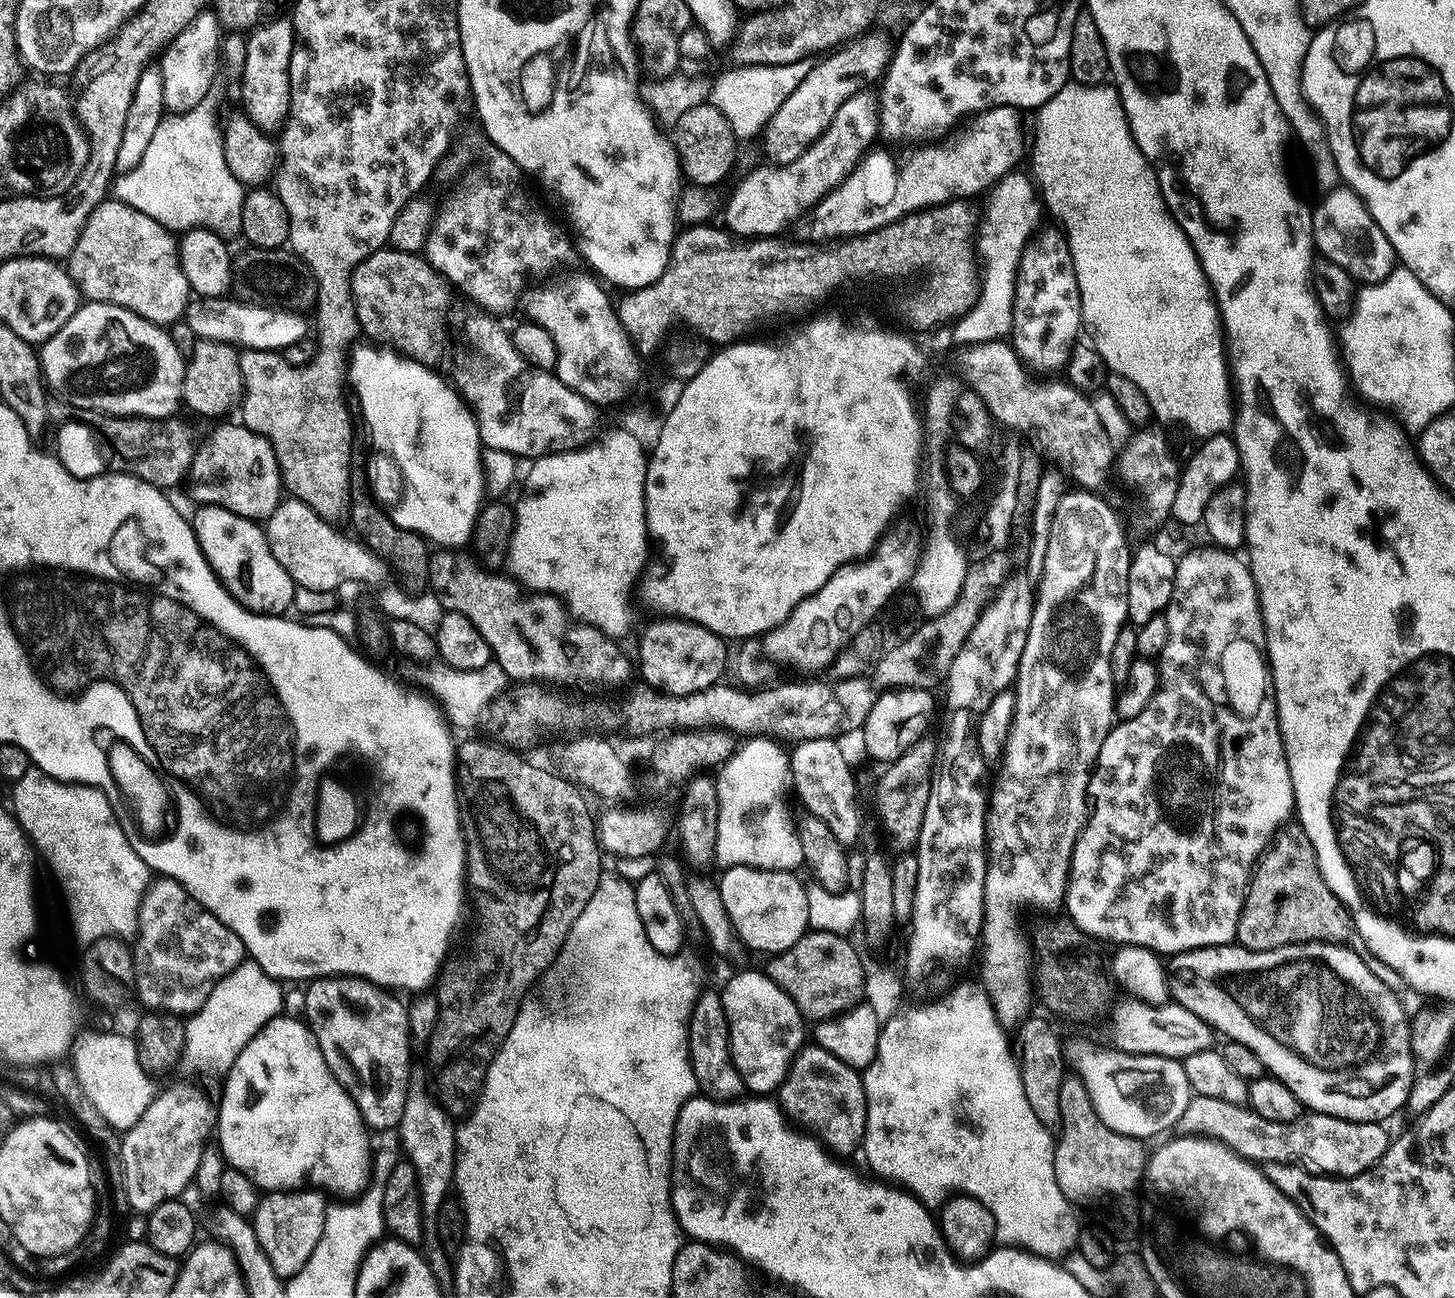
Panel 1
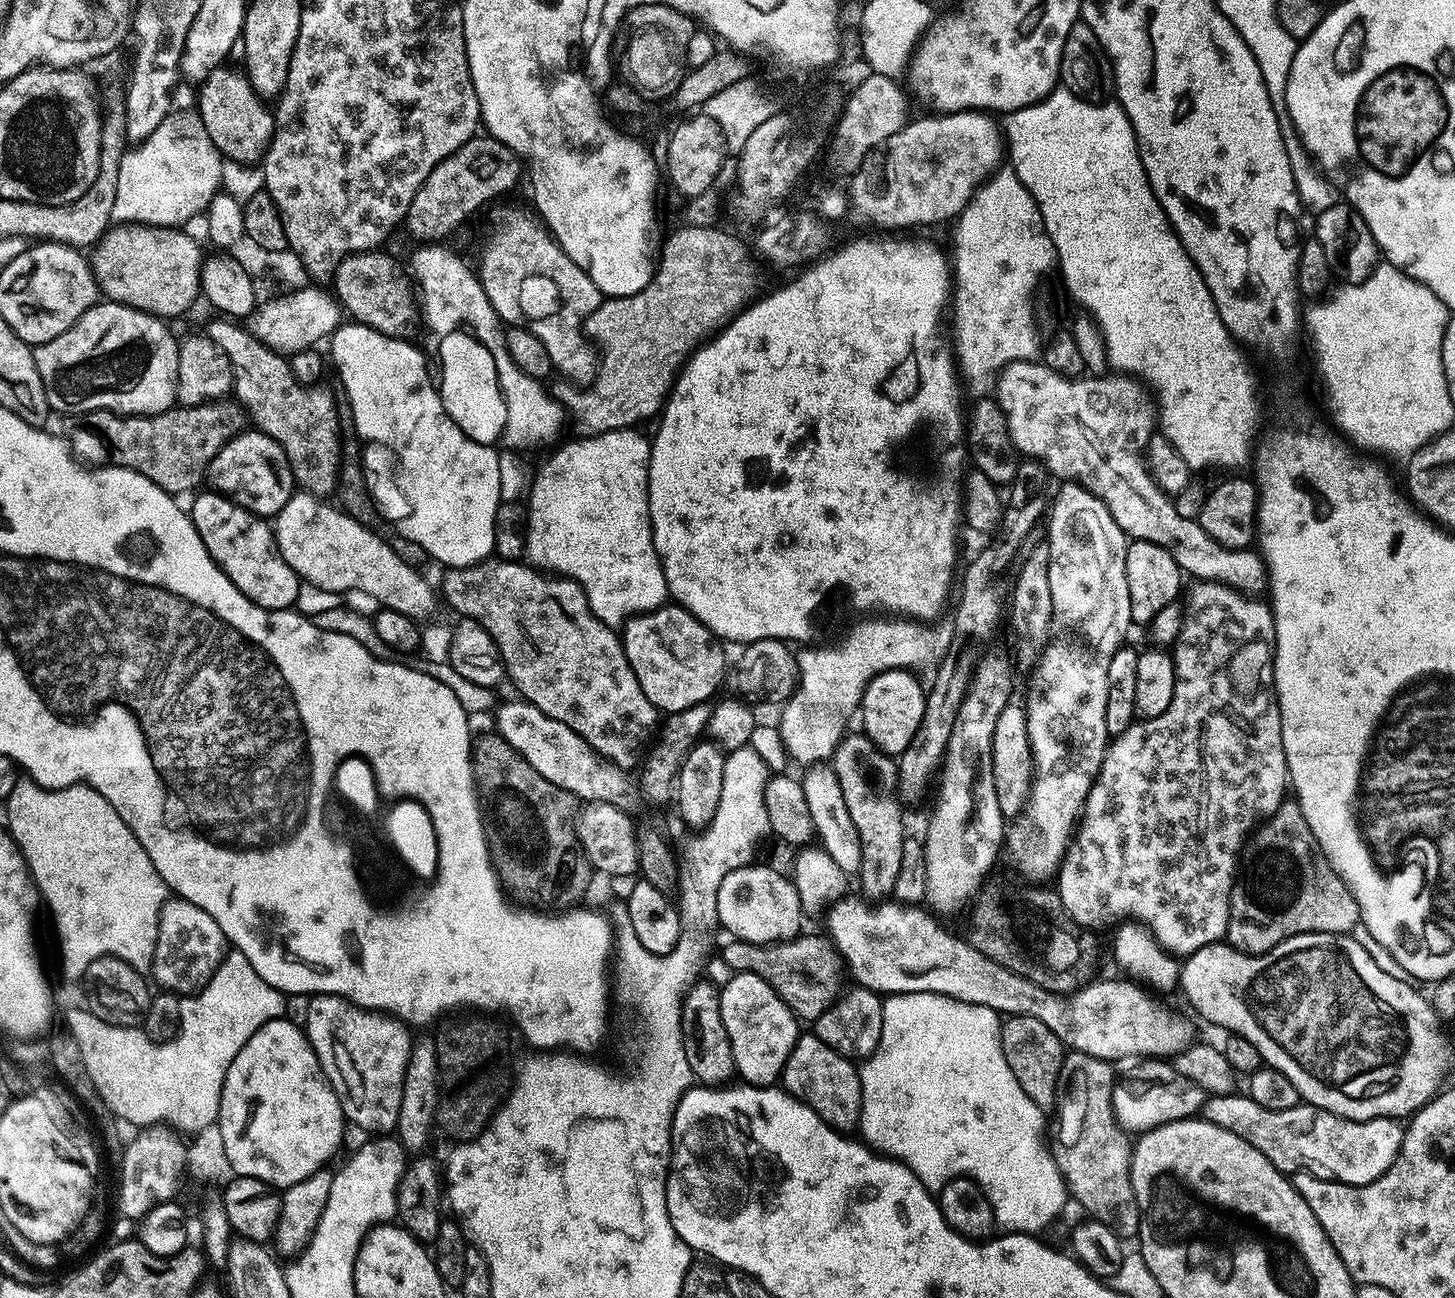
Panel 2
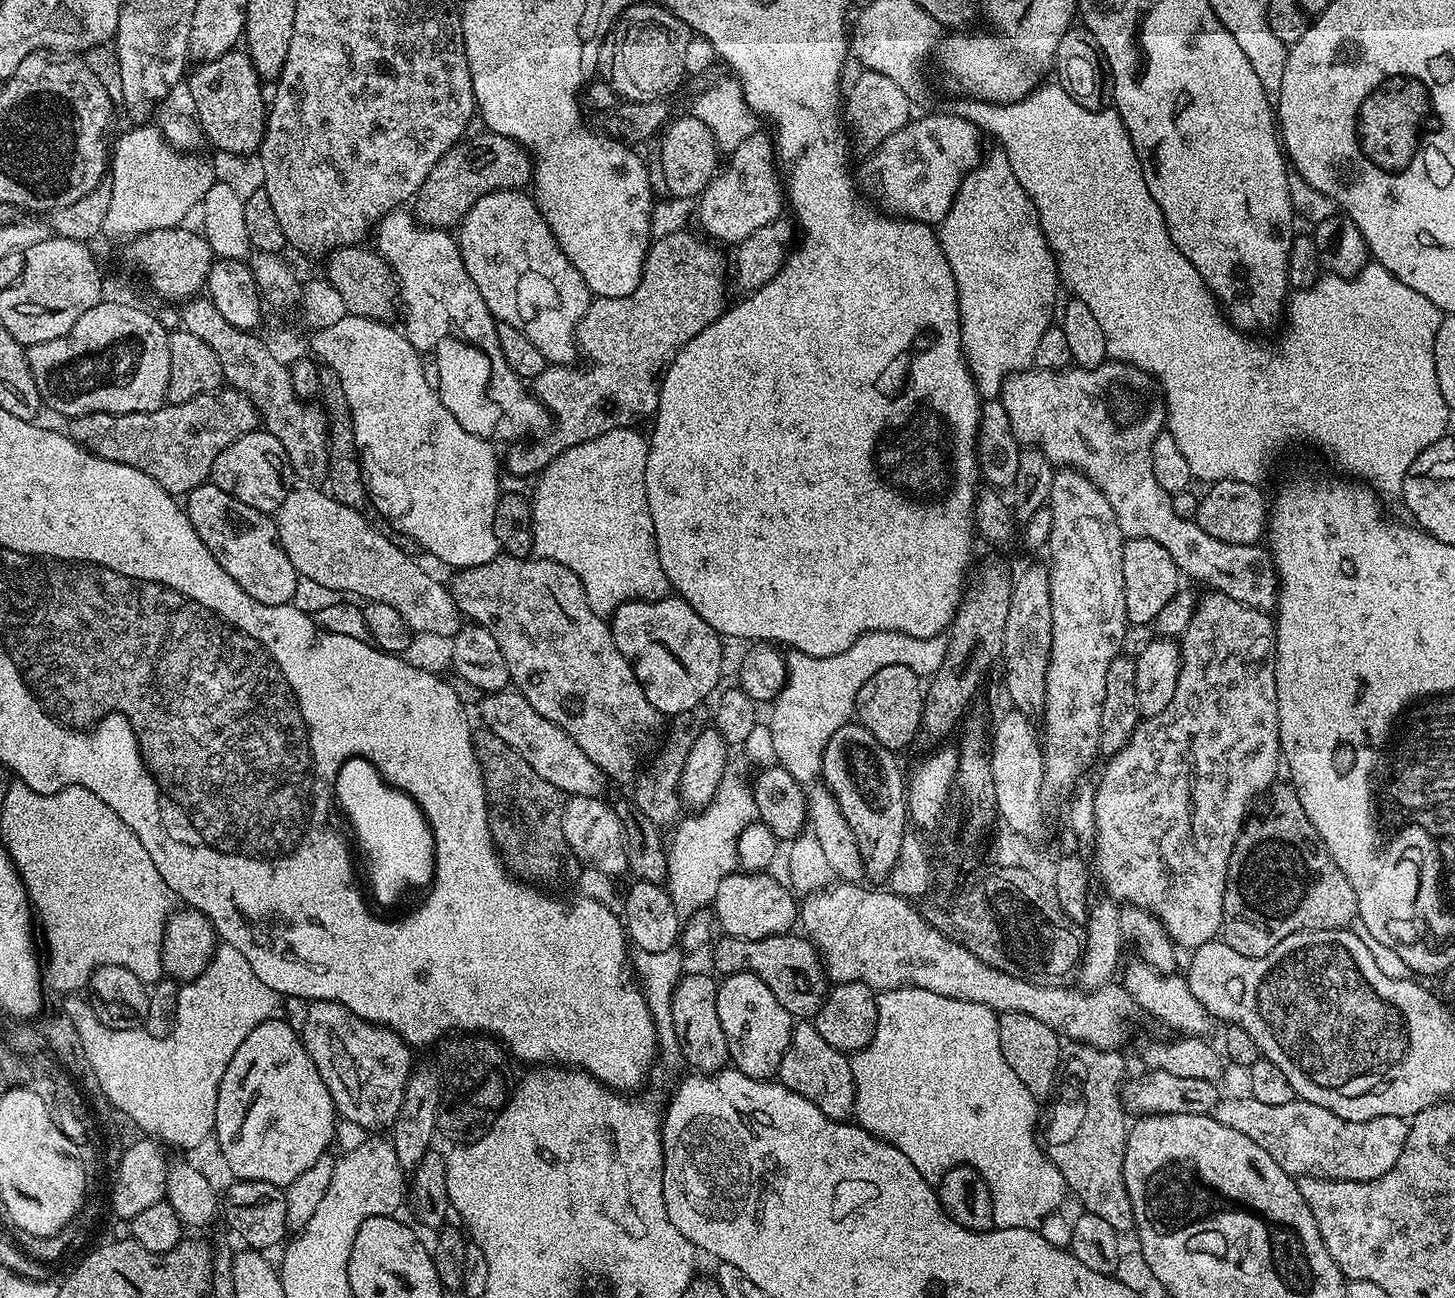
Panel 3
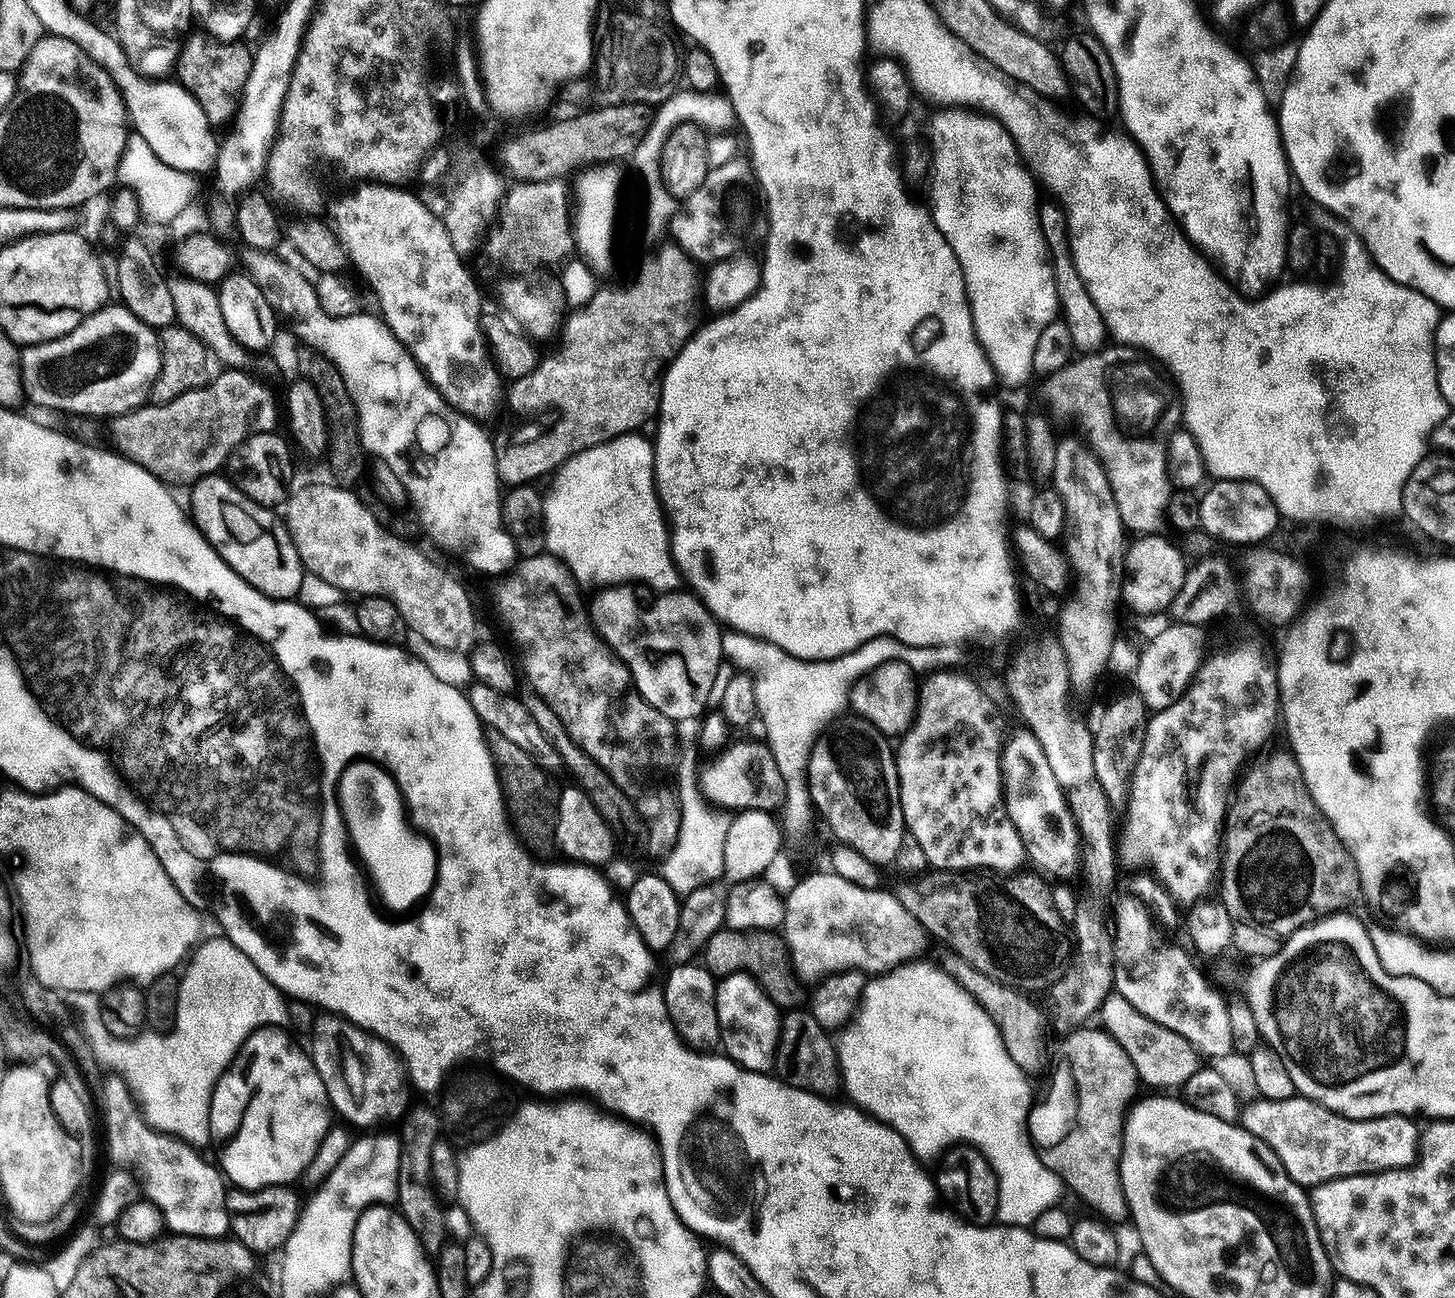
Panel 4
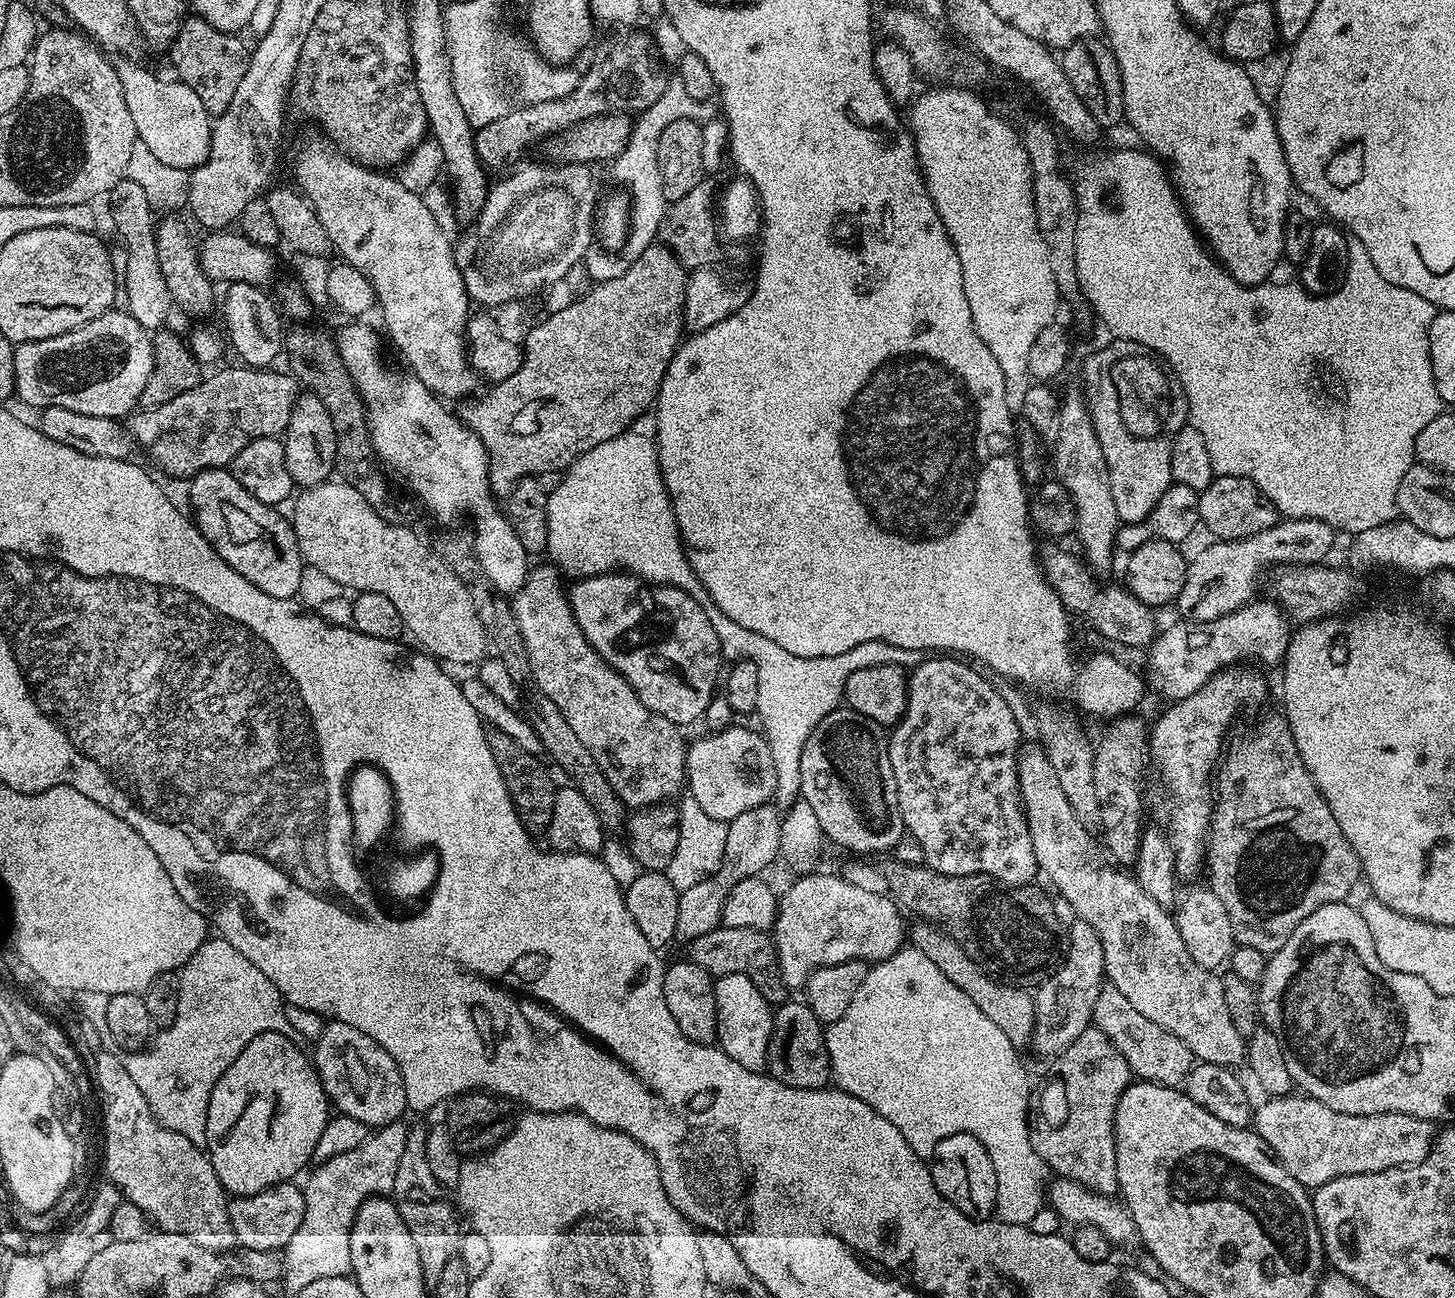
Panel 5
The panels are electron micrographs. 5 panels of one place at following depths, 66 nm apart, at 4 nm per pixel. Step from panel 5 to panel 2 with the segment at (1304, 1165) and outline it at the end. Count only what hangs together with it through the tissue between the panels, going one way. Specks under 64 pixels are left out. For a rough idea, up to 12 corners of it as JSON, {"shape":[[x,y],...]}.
{"shape":[[1208,1096],[1202,1116],[1285,1174],[1369,1184],[1404,1141],[1390,1116],[1347,1120]]}

